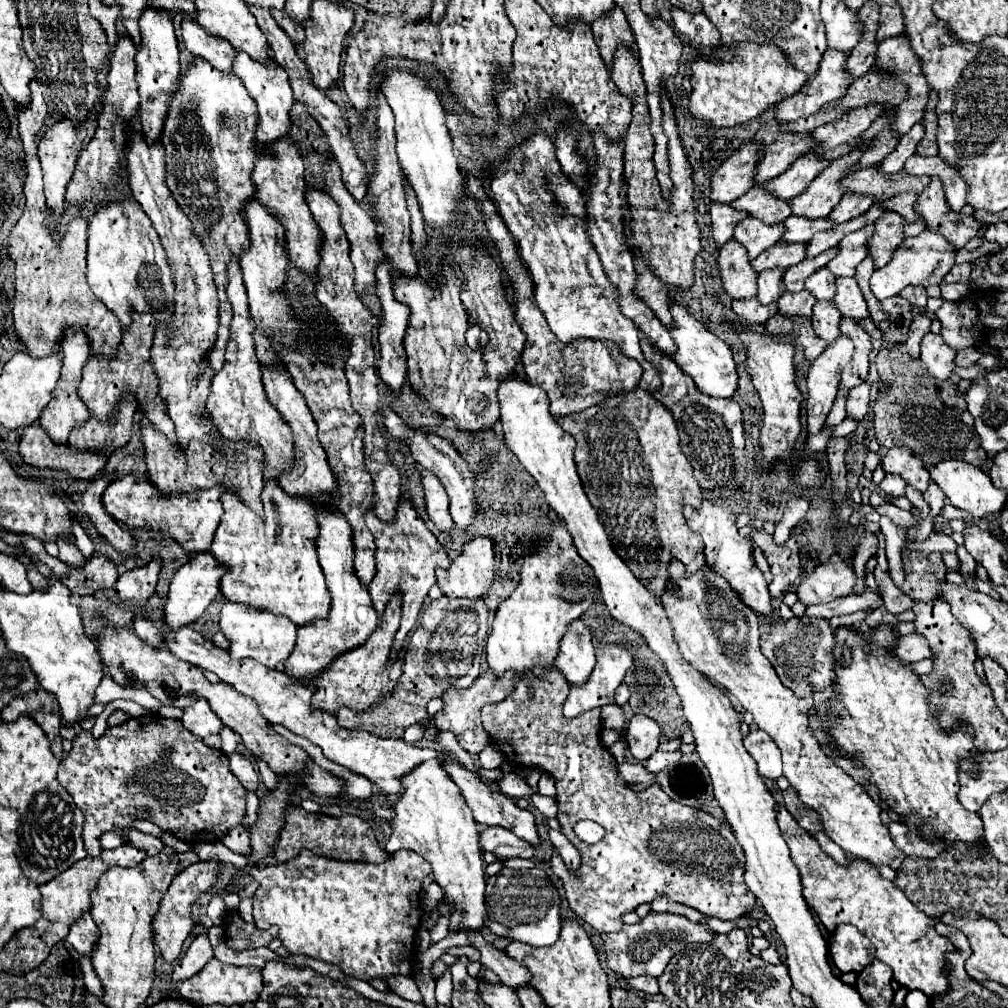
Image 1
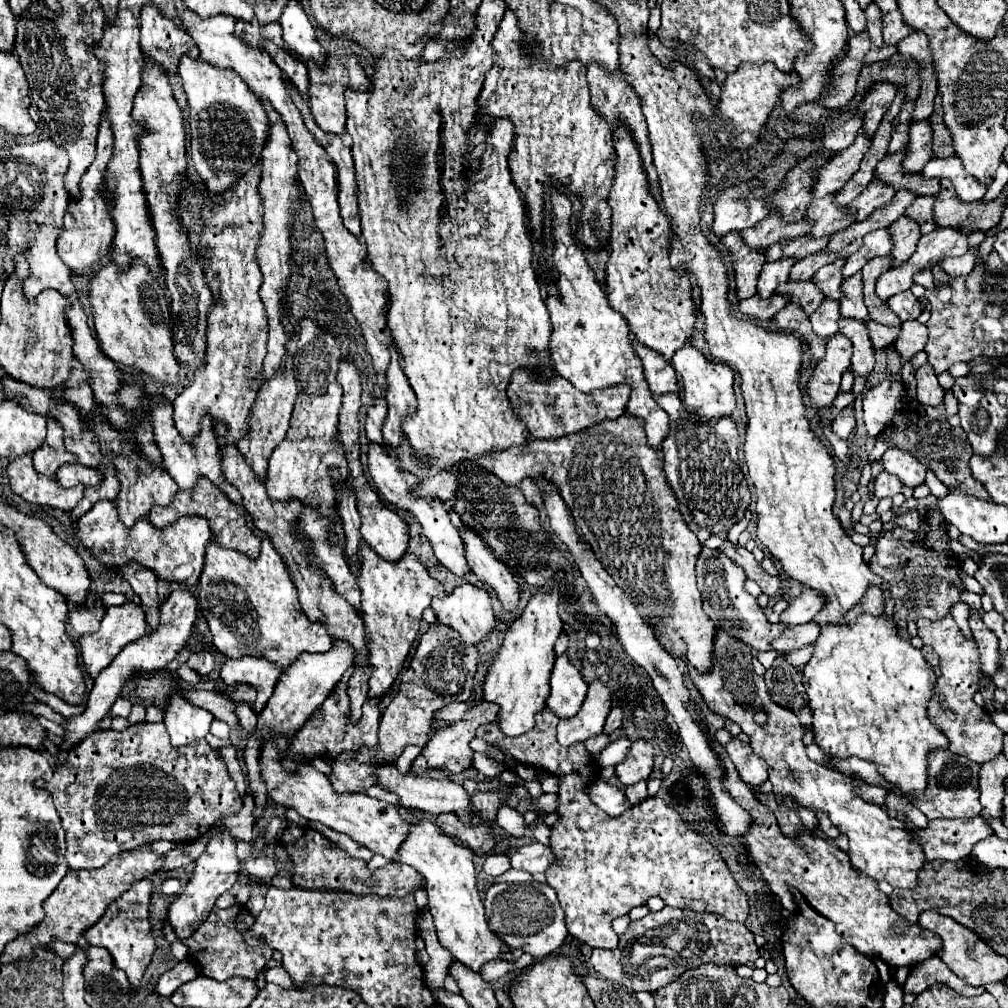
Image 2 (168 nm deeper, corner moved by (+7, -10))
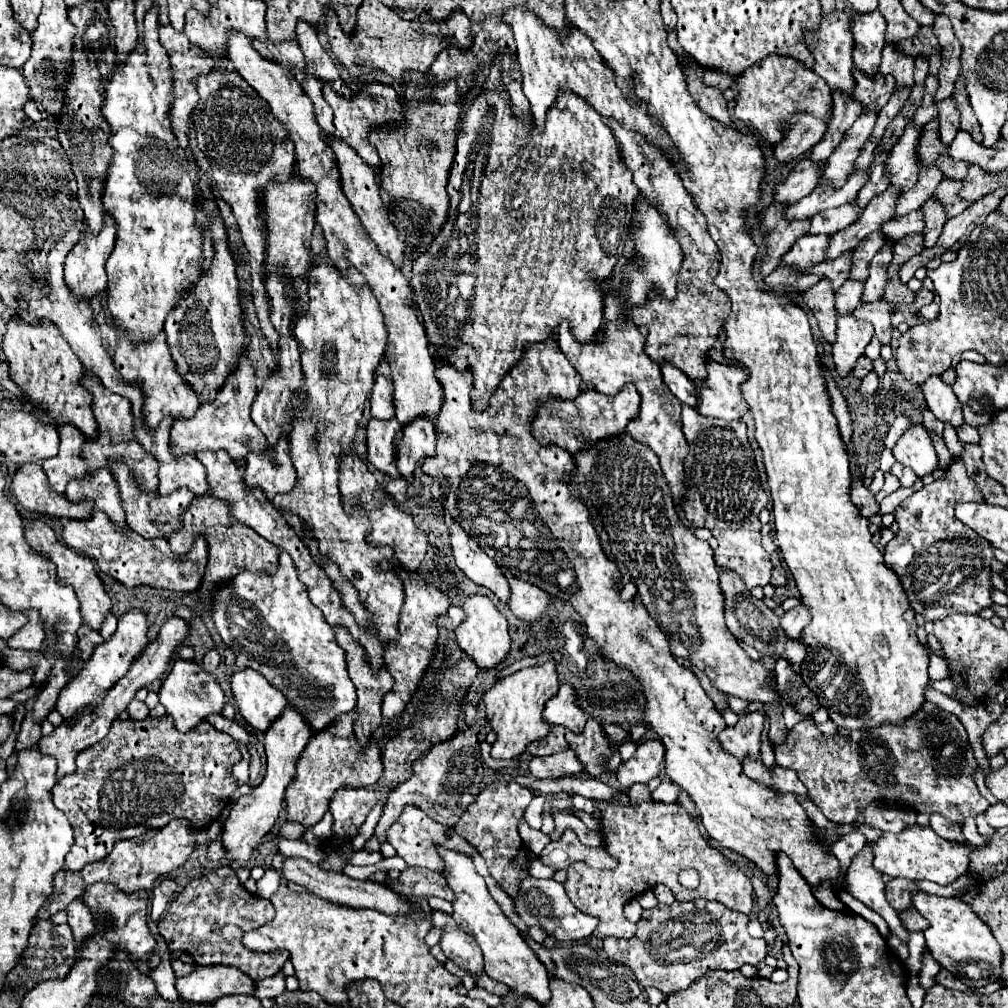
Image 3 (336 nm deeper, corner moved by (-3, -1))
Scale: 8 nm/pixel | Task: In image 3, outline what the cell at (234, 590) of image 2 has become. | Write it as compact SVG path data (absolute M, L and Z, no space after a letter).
M287 552L279 556L279 570L277 574L269 576L263 572L241 572L235 582L223 586L215 594L213 604L213 620L221 640L233 650L235 662L233 672L255 668L255 672L263 674L271 686L275 686L299 714L309 722L313 734L331 726L339 714L351 712L357 704L355 686L347 676L343 648L335 642L335 632L327 622L323 622L323 614L319 614L317 606L311 606L307 598L307 588L297 576L295 564Z

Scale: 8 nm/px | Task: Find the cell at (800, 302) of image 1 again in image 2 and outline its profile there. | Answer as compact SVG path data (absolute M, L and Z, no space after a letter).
M789 281L789 283L781 285L777 289L777 293L789 295L789 301L791 303L797 303L805 315L813 315L815 309L825 299L821 295L821 291L817 291L817 287L813 287L811 281L807 281L807 283L793 283L793 281Z

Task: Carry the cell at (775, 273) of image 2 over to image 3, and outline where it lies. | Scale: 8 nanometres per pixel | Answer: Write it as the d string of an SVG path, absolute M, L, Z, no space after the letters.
M807 234L795 242L795 246L783 256L781 266L791 266L795 270L807 270L825 260L825 252L829 248L831 236L827 234Z

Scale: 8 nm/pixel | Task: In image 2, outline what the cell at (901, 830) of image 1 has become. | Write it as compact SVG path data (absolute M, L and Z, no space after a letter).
M977 815L973 819L933 819L925 829L915 829L911 835L927 861L957 861L971 855L973 845L993 835L993 829Z

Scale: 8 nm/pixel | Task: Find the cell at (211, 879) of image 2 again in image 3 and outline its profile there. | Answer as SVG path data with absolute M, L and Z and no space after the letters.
M291 706L285 708L283 716L277 718L271 728L265 732L265 752L267 752L267 772L263 776L263 782L249 792L247 796L241 796L233 808L229 818L223 824L223 846L227 850L227 858L235 860L239 864L245 864L251 858L253 848L257 848L263 838L273 830L279 812L283 808L285 788L295 778L295 762L301 756L303 748L307 746L311 738L311 726L303 722L297 710L291 710Z

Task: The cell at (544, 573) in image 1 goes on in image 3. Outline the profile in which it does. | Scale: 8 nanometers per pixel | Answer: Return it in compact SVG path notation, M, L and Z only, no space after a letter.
M549 660L543 666L525 668L511 676L505 676L499 680L485 696L485 708L487 708L487 720L497 734L497 740L491 744L491 756L499 760L511 760L521 758L527 746L539 738L545 738L549 734L549 726L543 722L543 708L549 698L553 698L559 690L559 680L555 672L555 662Z

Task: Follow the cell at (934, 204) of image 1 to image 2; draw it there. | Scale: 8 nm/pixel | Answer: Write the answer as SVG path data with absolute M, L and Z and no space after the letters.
M943 179L941 189L935 195L933 205L933 223L937 227L953 227L963 235L971 235L975 231L989 231L1001 219L1001 211L1005 207L1005 195L999 195L995 201L983 207L981 203L961 203L953 191L953 185Z

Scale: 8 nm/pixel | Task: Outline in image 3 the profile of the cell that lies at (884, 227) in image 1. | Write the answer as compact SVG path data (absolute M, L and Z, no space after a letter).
M929 198L923 204L923 214L925 214L925 248L931 248L931 246L935 246L949 216L945 214L945 210L937 202L937 198Z

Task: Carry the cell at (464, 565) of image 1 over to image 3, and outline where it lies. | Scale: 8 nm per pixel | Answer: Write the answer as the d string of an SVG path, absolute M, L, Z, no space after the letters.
M481 594L471 596L465 604L465 622L455 630L455 638L459 648L475 662L475 666L479 670L491 670L495 668L499 662L503 662L509 654L509 632L507 632L507 618L495 608L495 604Z

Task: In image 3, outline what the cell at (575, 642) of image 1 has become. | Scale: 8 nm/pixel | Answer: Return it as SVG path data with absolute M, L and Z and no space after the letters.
M563 684L555 698L551 698L543 710L543 720L551 726L563 726L575 734L581 734L587 722L583 710L575 706L575 690L569 684Z

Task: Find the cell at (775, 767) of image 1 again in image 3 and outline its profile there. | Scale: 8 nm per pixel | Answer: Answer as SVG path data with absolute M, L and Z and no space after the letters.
M751 712L745 714L745 718L739 718L735 726L727 726L723 734L719 734L719 740L727 752L743 760L745 756L759 758L759 748L761 748L761 732L763 732L763 714Z

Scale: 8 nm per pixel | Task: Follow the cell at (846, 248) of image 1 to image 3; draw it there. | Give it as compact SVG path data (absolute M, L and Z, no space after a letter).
M917 210L917 212L905 214L905 216L901 216L901 218L893 218L891 222L885 222L881 230L887 234L887 238L891 238L891 244L895 244L899 238L903 238L903 236L907 236L907 234L923 232L923 228L925 228L923 212Z

